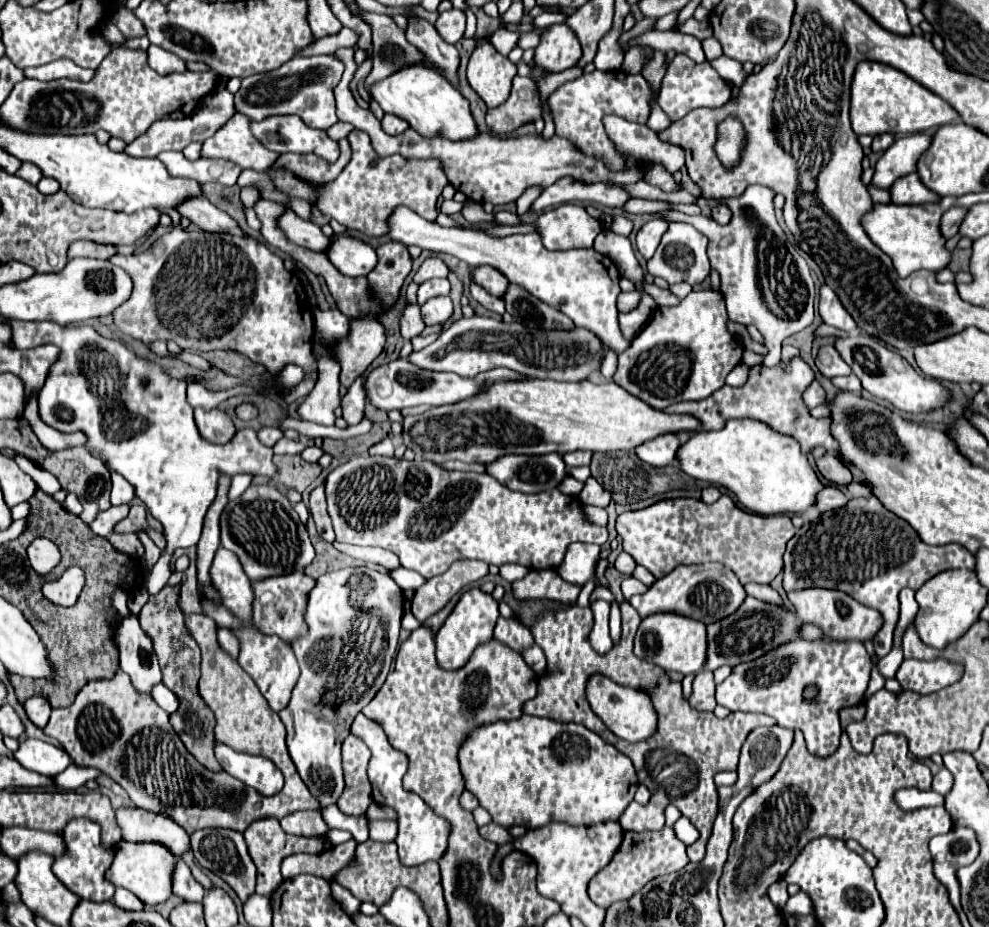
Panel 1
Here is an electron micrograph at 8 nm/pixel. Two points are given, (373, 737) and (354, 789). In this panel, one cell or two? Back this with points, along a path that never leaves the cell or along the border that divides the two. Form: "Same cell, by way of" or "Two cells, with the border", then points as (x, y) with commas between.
Two cells, with the border (350, 734), (358, 736), (369, 747), (370, 760), (368, 763), (368, 776), (371, 782), (371, 786), (373, 787), (372, 794), (374, 804)

